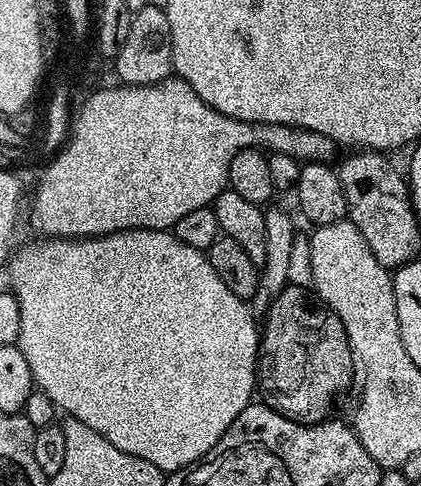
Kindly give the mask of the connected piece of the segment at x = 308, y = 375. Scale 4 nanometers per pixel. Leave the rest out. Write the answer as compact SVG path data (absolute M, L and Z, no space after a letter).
M288 285L276 296L260 326L256 386L260 391L261 401L294 422L325 422L331 417L330 394L344 389L350 378L352 382L354 377L352 352L340 318L322 305L321 301L315 300L309 289Z

